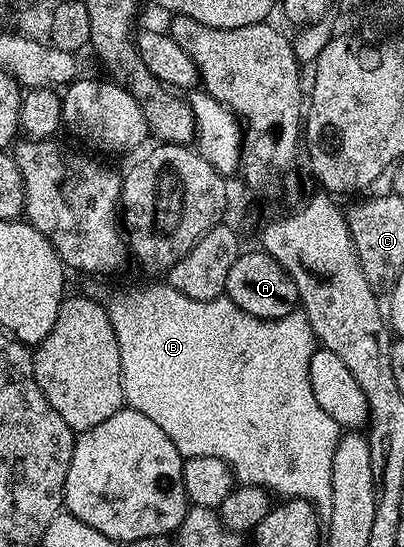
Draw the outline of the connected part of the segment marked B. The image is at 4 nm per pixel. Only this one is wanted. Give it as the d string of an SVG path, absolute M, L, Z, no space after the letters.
M167 282L156 284L153 288L140 288L137 292L120 292L117 296L112 296L109 300L106 300L106 307L108 309L110 322L114 326L114 334L118 338L118 346L120 347L120 357L122 358L122 382L124 383L124 399L127 407L133 408L135 412L146 414L146 418L150 418L155 424L162 426L162 434L166 434L170 438L170 442L174 442L174 446L182 454L222 458L222 462L226 462L230 465L233 477L235 477L240 484L259 484L280 498L303 498L309 500L321 517L326 518L330 514L330 510L332 509L332 467L334 466L334 450L340 441L342 429L340 425L334 422L334 418L330 418L330 414L326 414L326 410L322 410L322 406L318 406L318 401L314 399L314 390L310 390L310 374L308 373L310 370L310 358L316 353L318 341L316 335L312 333L310 322L304 316L303 311L297 310L291 312L290 314L283 316L280 320L259 320L254 314L246 314L246 310L242 310L230 299L195 300L194 298L186 298L186 294L174 290L171 284Z

